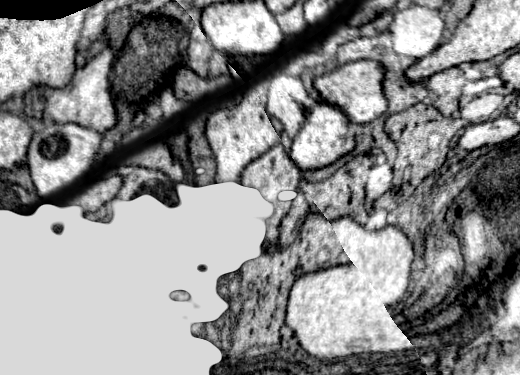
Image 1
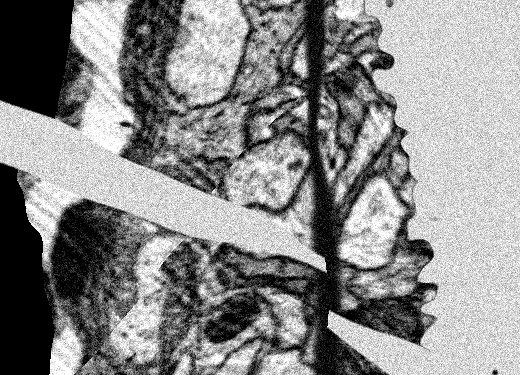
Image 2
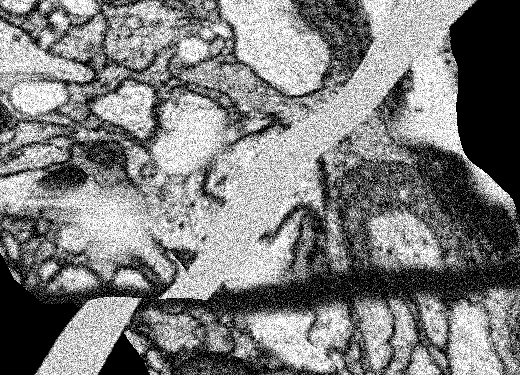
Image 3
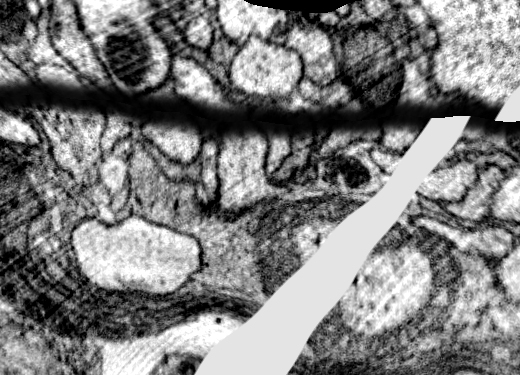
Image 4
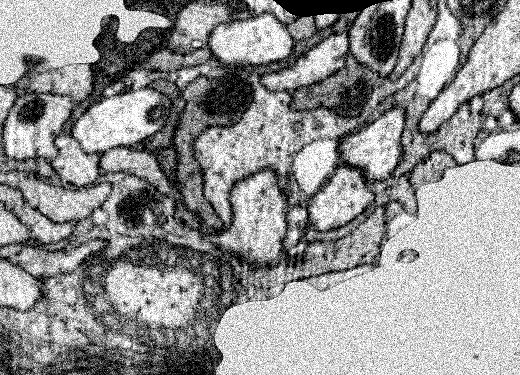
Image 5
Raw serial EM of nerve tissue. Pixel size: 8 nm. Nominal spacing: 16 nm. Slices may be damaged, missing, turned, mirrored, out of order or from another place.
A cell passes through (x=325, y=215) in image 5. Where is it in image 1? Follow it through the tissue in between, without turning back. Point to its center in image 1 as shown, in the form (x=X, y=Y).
(x=327, y=136)

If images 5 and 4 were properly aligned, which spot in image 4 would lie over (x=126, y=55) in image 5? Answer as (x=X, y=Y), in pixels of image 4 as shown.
(x=368, y=86)

